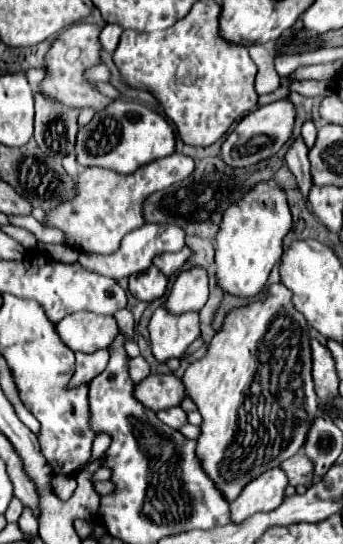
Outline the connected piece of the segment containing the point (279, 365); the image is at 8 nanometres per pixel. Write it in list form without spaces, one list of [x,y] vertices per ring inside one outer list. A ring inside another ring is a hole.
[[[277,282],[269,286],[267,298],[229,312],[223,330],[211,340],[207,356],[193,362],[185,370],[181,380],[187,398],[195,402],[199,414],[203,416],[195,454],[201,468],[215,482],[227,502],[233,502],[251,480],[297,454],[303,446],[311,420],[321,414],[311,384],[309,342],[311,336],[303,314],[293,308],[291,292]]]

